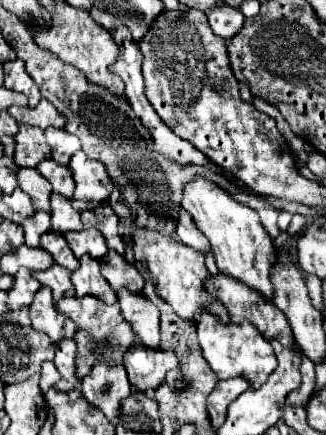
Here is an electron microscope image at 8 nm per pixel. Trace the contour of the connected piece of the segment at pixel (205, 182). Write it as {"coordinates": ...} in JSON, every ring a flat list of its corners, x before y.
{"coordinates":[[193,177,187,185,183,185,181,207,193,217,195,225,209,239,219,271,243,281,271,299,273,287,269,285,269,261,273,261,273,241,263,229,259,215,251,207,235,201,227,191,223,191,219,185,213,185,213,181,205,177]]}

